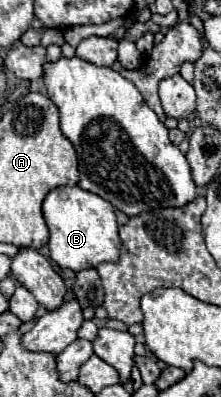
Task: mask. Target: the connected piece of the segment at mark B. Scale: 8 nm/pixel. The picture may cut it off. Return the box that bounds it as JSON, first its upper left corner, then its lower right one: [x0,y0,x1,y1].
[45,187,119,271]

